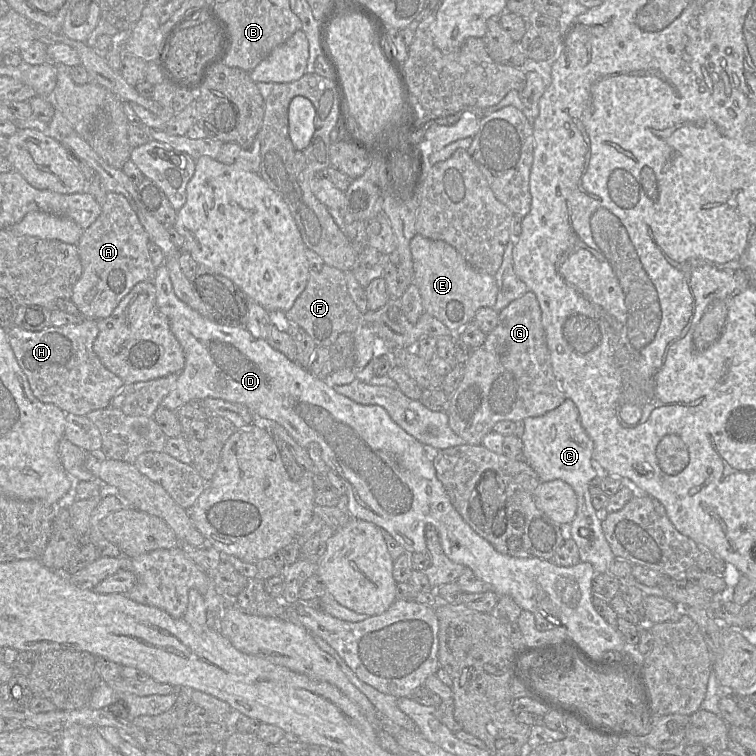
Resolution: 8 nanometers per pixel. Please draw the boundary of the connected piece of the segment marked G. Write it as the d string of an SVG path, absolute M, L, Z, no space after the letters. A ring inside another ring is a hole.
M527 291L499 312L497 326L486 336L485 342L472 351L465 364L464 376L457 389L449 395L449 425L467 444L481 445L483 438L502 420L523 421L543 416L566 400L554 375L550 352L542 325L541 308L536 295Z

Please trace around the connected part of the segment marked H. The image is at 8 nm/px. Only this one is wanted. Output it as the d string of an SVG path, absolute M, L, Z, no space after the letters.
M83 319L78 324L49 326L41 331L28 331L16 326L6 329L15 358L27 377L32 393L39 401L55 404L65 413L84 416L91 411L108 407L112 398L123 388L123 380L108 370L93 350L93 343L98 335L97 321Z

